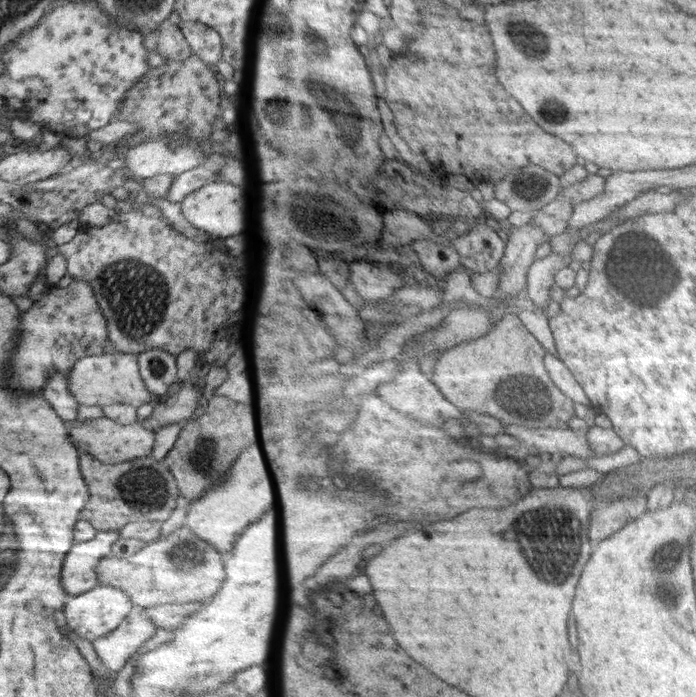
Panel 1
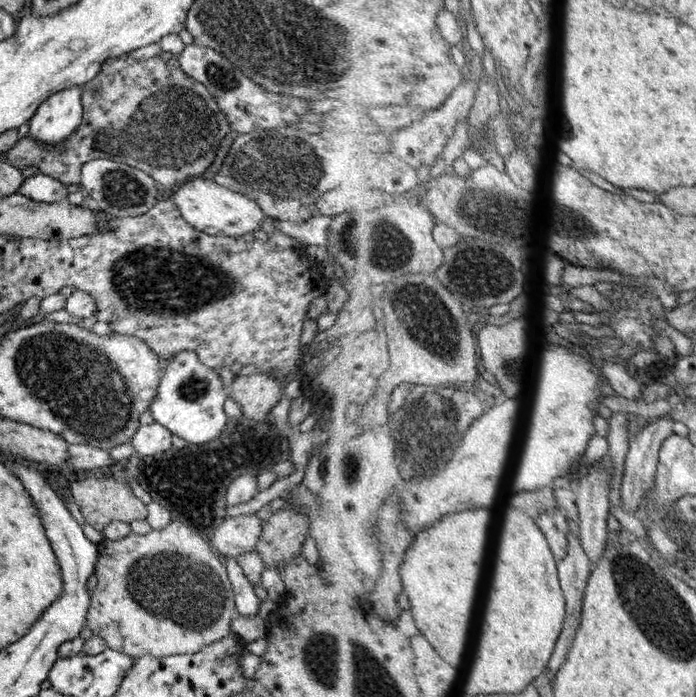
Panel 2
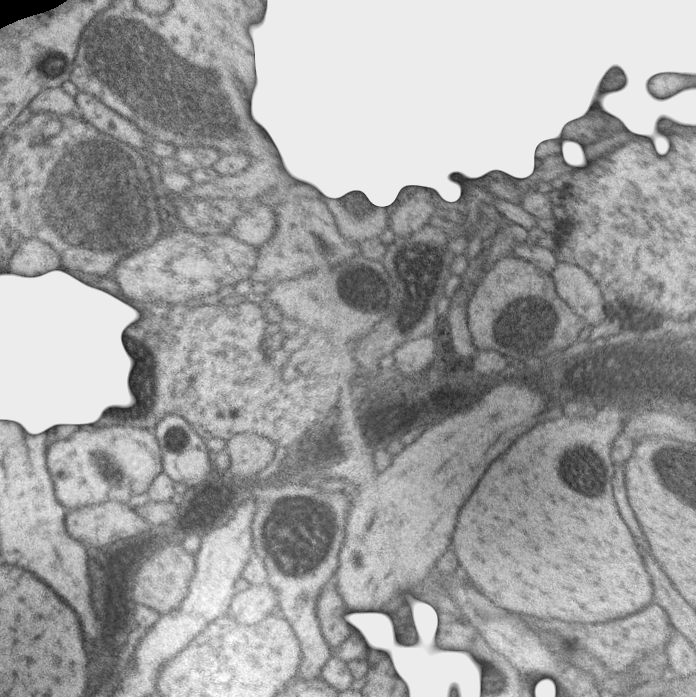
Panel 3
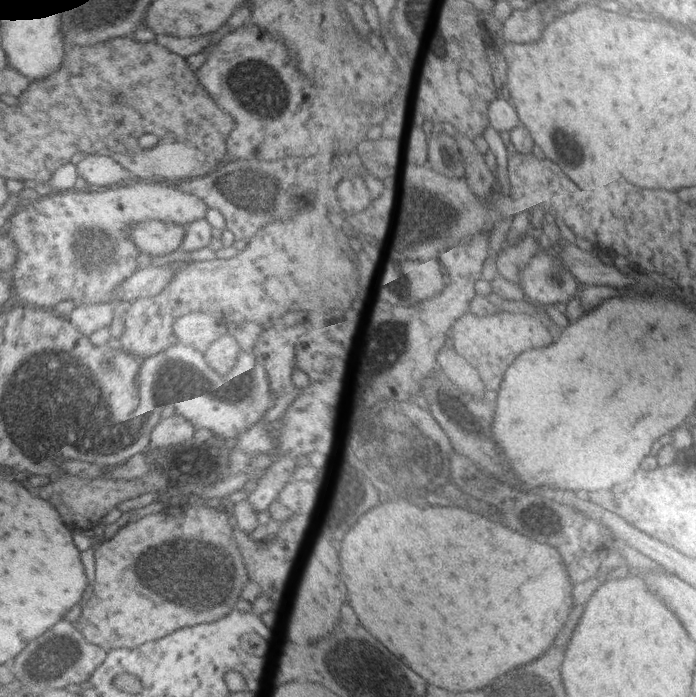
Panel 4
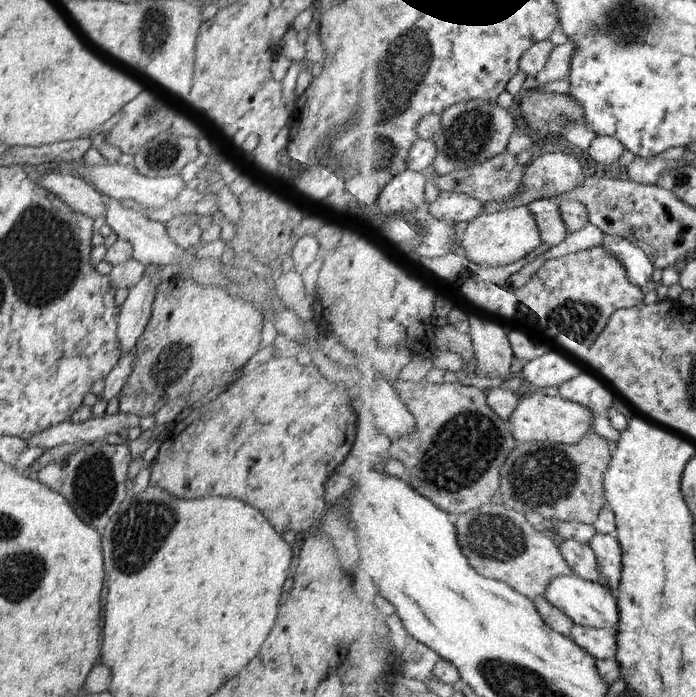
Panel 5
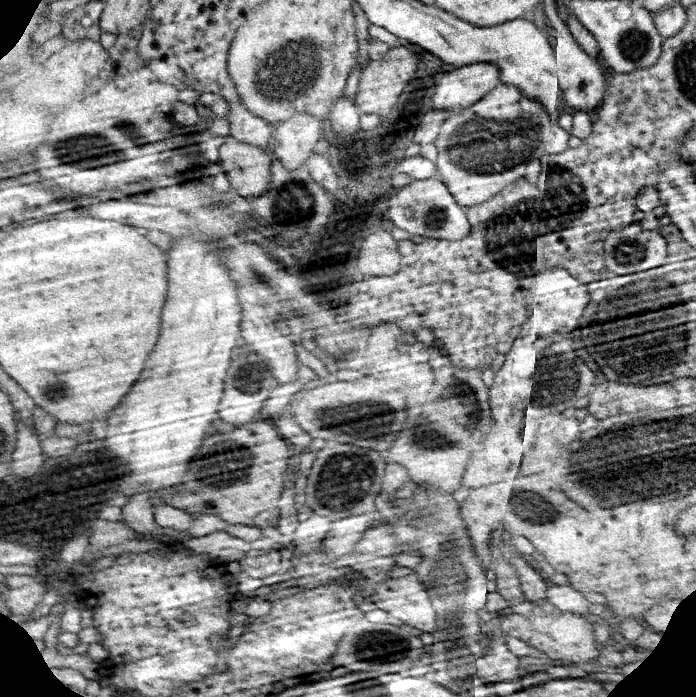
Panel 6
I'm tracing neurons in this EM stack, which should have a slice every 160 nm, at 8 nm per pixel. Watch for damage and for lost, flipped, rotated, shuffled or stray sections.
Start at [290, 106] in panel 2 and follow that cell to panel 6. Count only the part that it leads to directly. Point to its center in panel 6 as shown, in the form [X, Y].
[605, 400]

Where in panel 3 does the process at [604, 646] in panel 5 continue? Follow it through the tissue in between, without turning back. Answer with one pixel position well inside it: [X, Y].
[297, 534]

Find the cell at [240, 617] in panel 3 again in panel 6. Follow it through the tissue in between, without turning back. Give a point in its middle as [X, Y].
[293, 143]

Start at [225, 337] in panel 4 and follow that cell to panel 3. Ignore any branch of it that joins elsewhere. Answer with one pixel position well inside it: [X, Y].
[249, 453]

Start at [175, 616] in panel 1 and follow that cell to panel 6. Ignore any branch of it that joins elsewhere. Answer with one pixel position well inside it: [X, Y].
[249, 168]

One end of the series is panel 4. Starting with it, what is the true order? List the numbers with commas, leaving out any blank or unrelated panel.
4, 2, 6, 3, 1, 5

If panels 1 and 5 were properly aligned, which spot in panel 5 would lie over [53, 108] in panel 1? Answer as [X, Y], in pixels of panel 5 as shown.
[687, 118]

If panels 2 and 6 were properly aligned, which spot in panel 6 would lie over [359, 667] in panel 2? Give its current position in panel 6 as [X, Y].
[119, 157]

